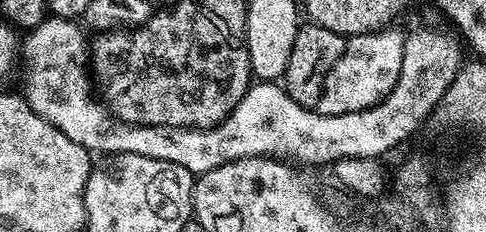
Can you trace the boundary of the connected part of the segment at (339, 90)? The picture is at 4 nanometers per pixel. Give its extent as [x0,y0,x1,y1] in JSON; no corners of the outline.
[316,29,405,115]

